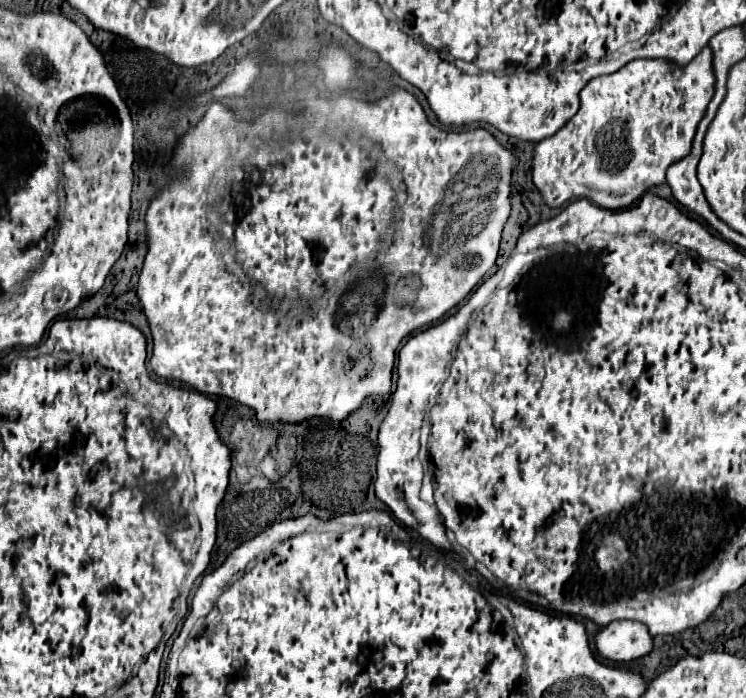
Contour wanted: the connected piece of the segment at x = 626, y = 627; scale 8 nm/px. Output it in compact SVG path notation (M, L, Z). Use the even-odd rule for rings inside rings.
M612 621L594 635L596 651L610 661L632 661L652 651L652 637L638 621Z

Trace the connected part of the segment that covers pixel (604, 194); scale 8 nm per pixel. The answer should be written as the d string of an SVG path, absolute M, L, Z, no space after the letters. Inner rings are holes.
M704 47L686 67L676 67L662 59L638 59L616 73L596 77L580 91L578 113L556 135L534 147L532 181L550 207L562 207L566 201L586 197L606 209L626 209L650 185L664 183L668 165L690 153L696 127L712 95L714 71L710 47Z

